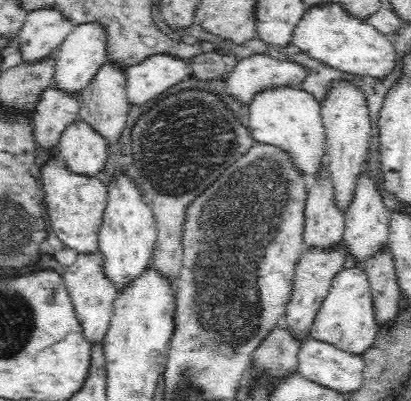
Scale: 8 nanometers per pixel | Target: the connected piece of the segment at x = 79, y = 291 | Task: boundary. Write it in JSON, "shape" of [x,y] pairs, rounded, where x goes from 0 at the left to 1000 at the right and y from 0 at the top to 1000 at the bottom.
{"shape":[[[238,631],[192,633],[173,663],[158,663],[148,678],[151,713],[173,751],[180,791],[197,815],[200,840],[224,860],[241,858],[255,833],[268,783],[273,748],[287,723],[258,698],[241,671]]]}

